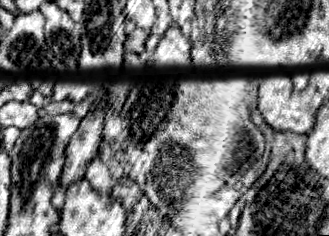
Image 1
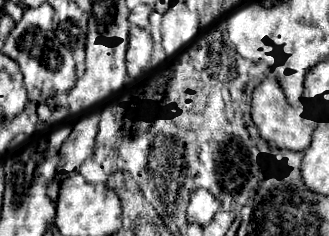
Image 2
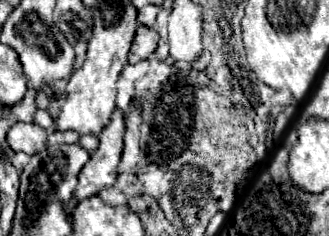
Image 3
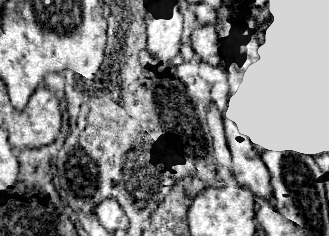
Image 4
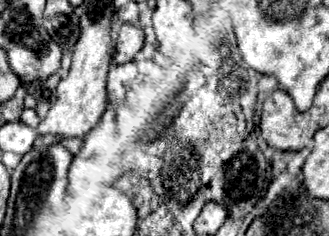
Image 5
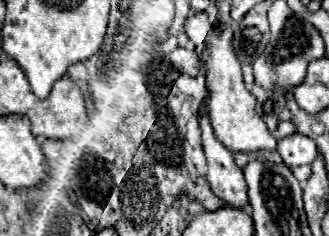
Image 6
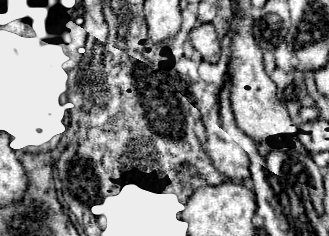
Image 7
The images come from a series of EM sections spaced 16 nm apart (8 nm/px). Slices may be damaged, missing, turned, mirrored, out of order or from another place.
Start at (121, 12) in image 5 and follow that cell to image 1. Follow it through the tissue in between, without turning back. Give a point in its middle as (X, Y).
(137, 41)

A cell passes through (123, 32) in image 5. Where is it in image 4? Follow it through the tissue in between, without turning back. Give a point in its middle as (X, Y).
(203, 39)

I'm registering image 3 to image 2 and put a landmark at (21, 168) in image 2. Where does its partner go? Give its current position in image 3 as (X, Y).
(36, 188)

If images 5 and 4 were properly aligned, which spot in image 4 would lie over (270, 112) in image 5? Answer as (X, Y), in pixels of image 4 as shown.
(52, 111)

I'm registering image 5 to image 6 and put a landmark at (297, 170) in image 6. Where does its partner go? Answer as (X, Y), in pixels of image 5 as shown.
(15, 157)

